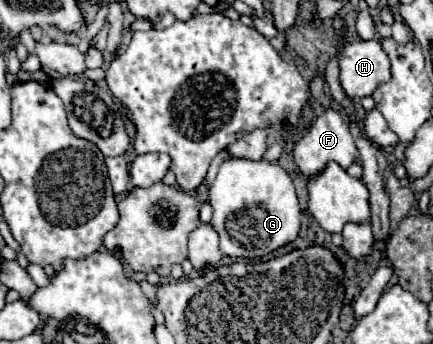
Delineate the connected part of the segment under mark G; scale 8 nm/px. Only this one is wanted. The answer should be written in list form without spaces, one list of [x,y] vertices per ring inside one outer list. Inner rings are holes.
[[[227,159],[209,189],[209,203],[213,207],[211,227],[219,235],[219,247],[227,257],[243,257],[257,261],[275,249],[291,243],[299,235],[301,209],[295,187],[287,171],[265,159]]]

